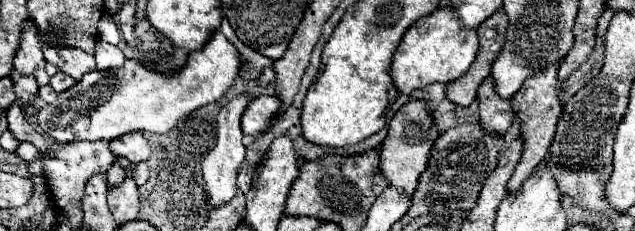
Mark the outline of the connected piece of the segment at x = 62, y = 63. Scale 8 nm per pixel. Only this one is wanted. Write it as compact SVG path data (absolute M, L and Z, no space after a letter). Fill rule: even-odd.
M28 18L28 26L34 30L34 34L38 36L38 42L44 50L44 58L52 64L56 64L62 72L66 72L68 76L80 80L86 72L96 70L96 62L94 56L88 56L82 50L76 50L74 46L48 46L48 42L44 42L40 38L40 30L36 30L36 22L32 22L32 18Z

